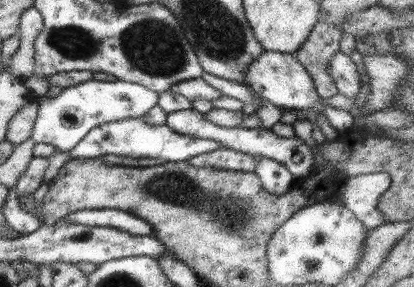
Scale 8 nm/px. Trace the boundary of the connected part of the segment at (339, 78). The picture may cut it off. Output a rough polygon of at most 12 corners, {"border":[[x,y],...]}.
{"border":[[337,50],[327,70],[339,94],[357,95],[360,77],[348,55]]}

